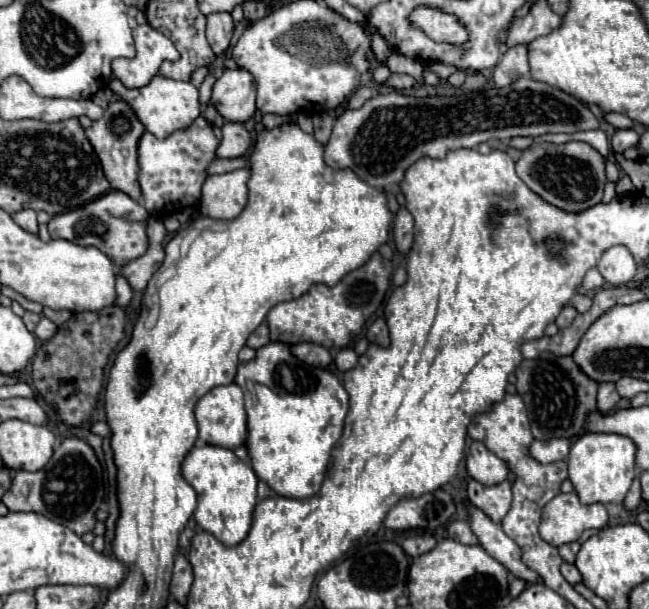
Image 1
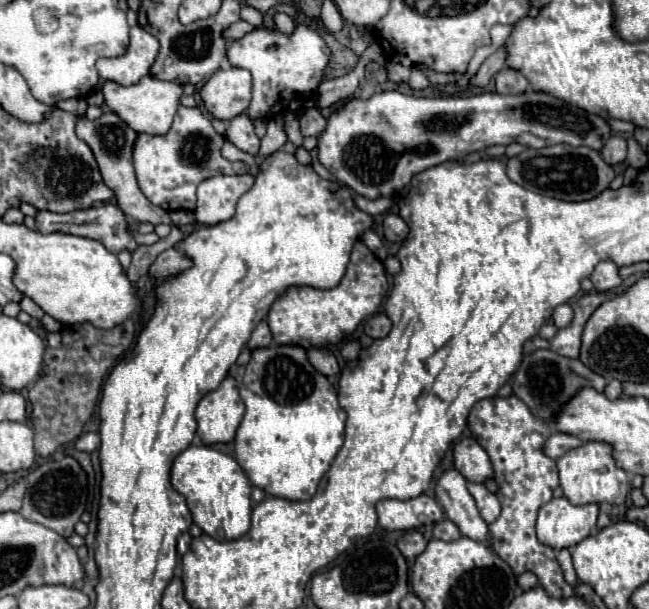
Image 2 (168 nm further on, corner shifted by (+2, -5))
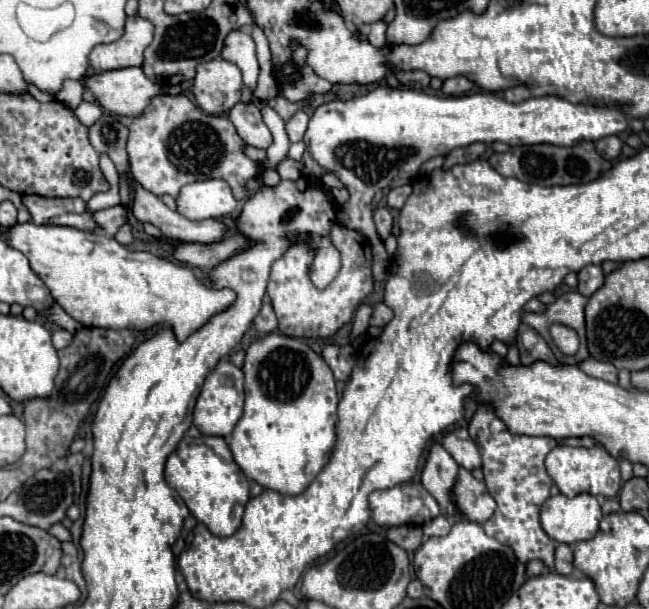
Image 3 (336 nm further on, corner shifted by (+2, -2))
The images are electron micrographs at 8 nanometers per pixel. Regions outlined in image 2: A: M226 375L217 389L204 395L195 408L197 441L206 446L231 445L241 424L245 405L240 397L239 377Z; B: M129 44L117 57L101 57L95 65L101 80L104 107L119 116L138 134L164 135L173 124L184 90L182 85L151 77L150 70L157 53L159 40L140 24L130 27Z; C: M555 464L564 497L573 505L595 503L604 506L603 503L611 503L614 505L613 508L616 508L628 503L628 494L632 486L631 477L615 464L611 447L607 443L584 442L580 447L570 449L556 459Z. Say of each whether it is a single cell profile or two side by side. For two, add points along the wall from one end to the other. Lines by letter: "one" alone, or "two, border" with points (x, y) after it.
A: one
B: two, border (150, 74), (127, 85), (120, 84), (114, 80), (101, 81)
C: one

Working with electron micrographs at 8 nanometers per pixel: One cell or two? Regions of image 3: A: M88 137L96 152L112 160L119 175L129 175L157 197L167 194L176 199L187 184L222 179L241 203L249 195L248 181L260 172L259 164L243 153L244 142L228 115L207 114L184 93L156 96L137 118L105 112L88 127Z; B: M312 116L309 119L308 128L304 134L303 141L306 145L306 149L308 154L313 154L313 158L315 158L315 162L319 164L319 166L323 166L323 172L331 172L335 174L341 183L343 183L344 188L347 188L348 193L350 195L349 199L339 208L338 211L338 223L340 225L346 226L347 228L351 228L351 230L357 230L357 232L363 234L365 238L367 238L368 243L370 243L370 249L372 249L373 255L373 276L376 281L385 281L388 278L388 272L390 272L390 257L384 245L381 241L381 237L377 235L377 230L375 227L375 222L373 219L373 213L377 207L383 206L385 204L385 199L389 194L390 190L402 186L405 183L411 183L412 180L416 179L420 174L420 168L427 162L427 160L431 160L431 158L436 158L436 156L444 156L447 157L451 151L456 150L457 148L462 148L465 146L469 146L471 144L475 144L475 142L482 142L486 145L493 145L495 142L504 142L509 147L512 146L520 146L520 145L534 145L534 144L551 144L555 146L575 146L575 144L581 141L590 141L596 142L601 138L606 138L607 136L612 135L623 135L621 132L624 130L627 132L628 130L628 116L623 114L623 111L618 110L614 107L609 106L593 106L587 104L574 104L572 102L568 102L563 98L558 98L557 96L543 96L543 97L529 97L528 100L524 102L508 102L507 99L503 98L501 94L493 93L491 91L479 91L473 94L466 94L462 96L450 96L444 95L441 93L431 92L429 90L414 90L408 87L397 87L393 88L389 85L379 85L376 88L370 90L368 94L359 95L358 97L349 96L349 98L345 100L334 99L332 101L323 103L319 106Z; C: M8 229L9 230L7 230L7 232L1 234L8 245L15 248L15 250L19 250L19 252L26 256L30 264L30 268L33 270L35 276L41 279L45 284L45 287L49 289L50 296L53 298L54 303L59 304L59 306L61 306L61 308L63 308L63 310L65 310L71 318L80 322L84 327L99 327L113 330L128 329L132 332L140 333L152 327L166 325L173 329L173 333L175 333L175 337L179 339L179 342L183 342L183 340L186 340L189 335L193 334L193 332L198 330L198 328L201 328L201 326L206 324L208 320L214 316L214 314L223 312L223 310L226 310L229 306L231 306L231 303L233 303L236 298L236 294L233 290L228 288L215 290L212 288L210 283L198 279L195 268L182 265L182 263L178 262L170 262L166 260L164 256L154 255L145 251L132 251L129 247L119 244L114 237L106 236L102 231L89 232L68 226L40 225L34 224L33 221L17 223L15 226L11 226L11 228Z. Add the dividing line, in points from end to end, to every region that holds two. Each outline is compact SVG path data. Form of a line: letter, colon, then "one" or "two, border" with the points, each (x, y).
A: two, border (120, 117), (120, 121), (128, 130), (125, 146), (129, 174)
B: one
C: one

